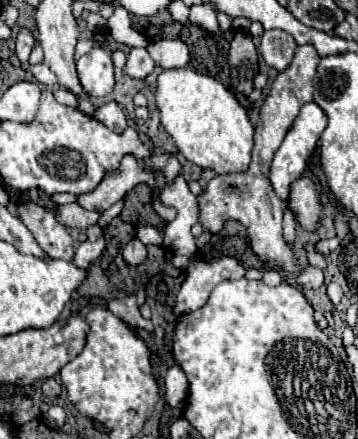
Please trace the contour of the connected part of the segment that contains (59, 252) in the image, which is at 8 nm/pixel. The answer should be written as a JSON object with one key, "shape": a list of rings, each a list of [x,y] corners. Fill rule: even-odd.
{"shape":[[[28,201],[18,205],[18,217],[34,235],[36,243],[48,257],[72,261],[74,257],[72,237],[68,235],[66,227],[56,219],[56,215],[50,213],[50,209]]]}

